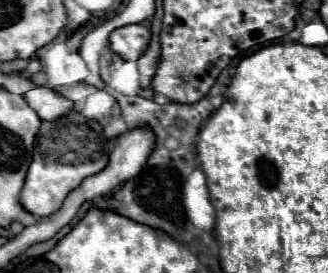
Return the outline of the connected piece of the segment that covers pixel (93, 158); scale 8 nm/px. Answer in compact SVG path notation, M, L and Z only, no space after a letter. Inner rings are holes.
M73 110L53 122L41 122L35 140L33 162L21 192L21 204L39 218L55 214L71 190L75 190L85 178L99 174L109 164L109 144L111 140L103 136L99 122L89 120Z

